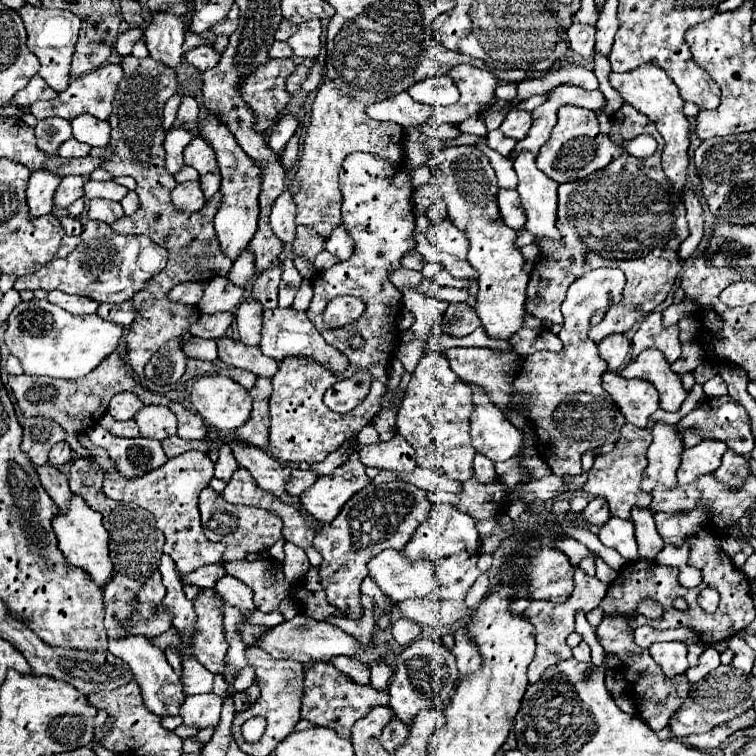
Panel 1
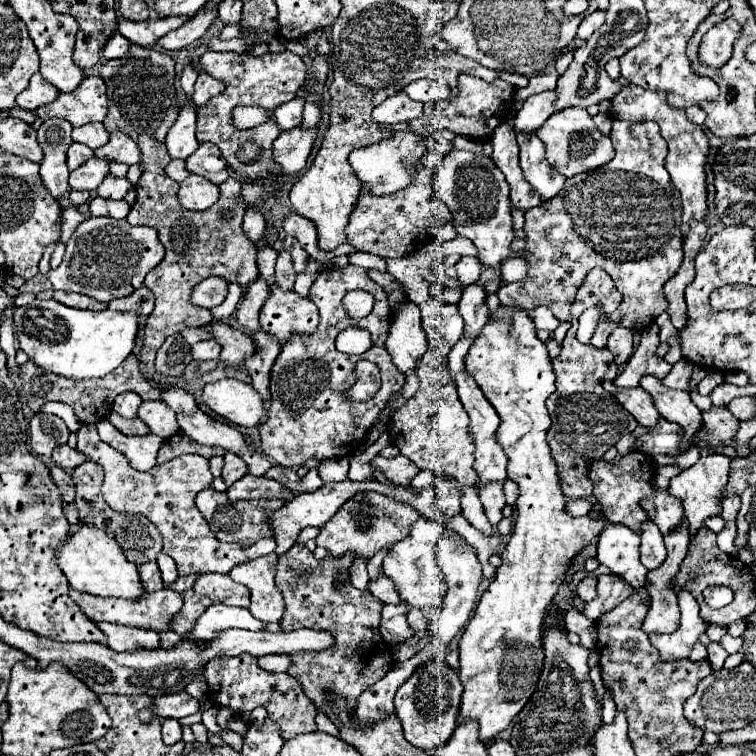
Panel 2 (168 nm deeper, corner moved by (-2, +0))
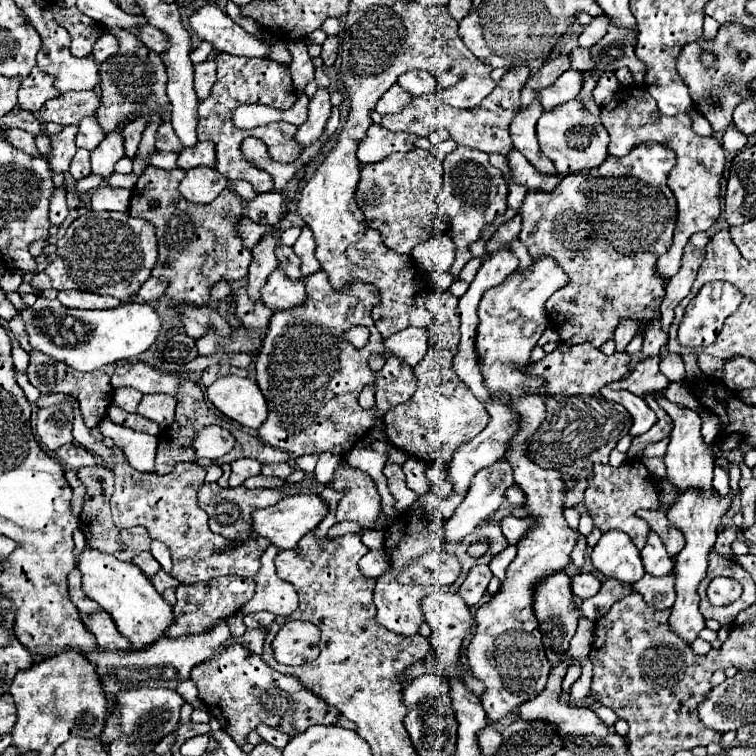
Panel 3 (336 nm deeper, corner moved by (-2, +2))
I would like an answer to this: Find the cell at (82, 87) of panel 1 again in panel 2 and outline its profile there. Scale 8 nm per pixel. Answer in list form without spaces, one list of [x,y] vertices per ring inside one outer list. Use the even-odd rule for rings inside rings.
[[[100,75],[86,77],[72,93],[60,93],[56,101],[48,105],[40,105],[36,109],[38,117],[46,121],[48,117],[62,117],[70,121],[74,127],[102,121],[108,111],[106,83]]]

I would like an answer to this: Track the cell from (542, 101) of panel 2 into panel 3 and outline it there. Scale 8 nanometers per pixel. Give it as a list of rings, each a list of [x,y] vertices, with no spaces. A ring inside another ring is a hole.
[[[568,69],[554,85],[550,85],[538,93],[540,93],[542,107],[550,111],[560,103],[576,99],[580,91],[582,91],[582,73],[576,69]]]

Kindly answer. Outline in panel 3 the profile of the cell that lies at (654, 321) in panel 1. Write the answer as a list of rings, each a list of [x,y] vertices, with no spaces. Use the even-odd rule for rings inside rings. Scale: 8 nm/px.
[[[648,357],[636,365],[636,369],[622,381],[610,383],[610,389],[626,389],[638,397],[644,397],[646,393],[662,391],[668,387],[668,379],[658,369],[658,357]]]

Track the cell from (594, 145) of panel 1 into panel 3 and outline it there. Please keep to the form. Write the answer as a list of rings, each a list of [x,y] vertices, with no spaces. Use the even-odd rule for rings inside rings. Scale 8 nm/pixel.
[[[578,99],[558,105],[552,111],[544,111],[536,123],[536,135],[542,153],[554,163],[560,175],[598,167],[608,157],[608,131],[600,123],[600,117],[592,115]]]

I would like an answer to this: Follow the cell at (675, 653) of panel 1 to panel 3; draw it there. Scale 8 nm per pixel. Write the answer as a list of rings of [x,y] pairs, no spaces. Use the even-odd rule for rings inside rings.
[[[732,463],[730,465],[730,495],[728,497],[700,497],[700,493],[696,489],[688,489],[684,495],[680,495],[680,499],[668,509],[668,523],[676,529],[682,531],[686,545],[684,549],[676,555],[674,559],[674,575],[676,575],[676,603],[672,607],[672,615],[670,615],[670,629],[674,633],[678,633],[684,641],[692,643],[698,633],[704,629],[704,617],[698,611],[698,585],[700,581],[706,577],[706,567],[708,567],[708,555],[710,549],[714,547],[716,541],[716,533],[718,533],[718,525],[722,523],[724,513],[730,507],[730,501],[734,497],[734,493],[738,493],[738,481],[740,481],[740,465]]]

